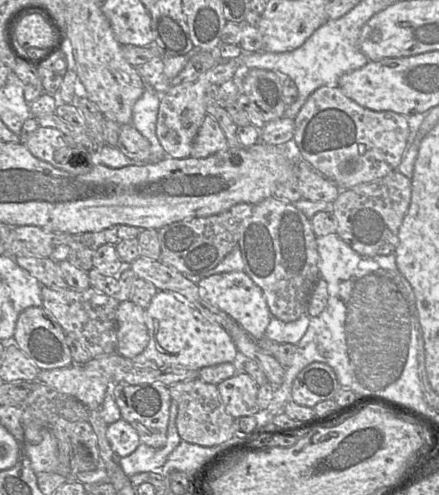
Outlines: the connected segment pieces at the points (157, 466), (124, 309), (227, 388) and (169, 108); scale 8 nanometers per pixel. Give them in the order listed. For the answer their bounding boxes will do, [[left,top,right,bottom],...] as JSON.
[[120,400,182,477],[116,300,149,359],[217,372,259,418],[156,61,237,159]]

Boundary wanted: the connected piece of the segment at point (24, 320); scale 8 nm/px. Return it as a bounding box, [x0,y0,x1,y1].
[13,306,74,370]

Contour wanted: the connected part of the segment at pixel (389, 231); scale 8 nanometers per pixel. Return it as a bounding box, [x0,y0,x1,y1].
[332,171,411,257]

